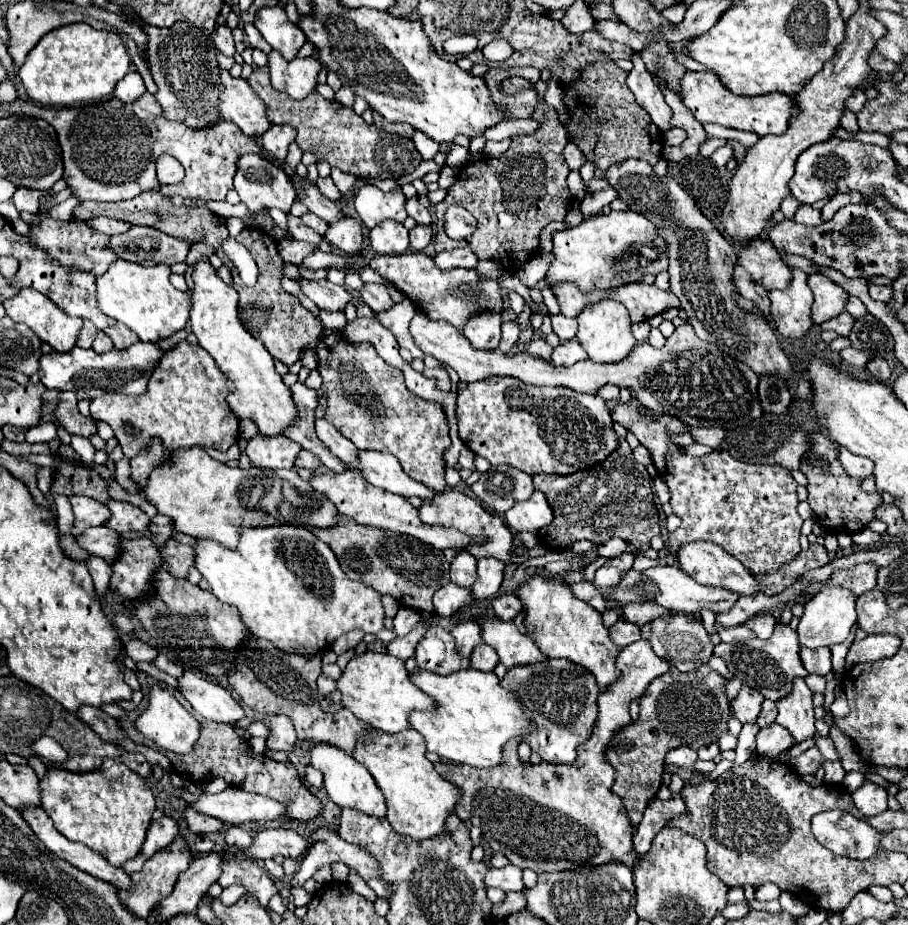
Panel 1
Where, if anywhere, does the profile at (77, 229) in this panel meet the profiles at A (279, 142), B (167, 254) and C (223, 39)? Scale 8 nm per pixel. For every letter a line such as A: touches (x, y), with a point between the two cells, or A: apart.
A: apart
B: touches (113, 248)
C: apart

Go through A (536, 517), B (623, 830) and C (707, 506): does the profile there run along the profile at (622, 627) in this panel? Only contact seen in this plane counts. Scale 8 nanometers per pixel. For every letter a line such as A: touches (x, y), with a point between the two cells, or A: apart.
A: apart
B: touches (631, 642)
C: apart

